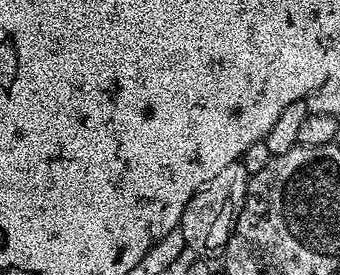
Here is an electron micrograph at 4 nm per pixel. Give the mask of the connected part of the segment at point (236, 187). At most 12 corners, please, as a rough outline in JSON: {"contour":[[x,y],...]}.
{"contour":[[242,163],[189,199],[179,220],[186,248],[226,246],[247,197]]}

